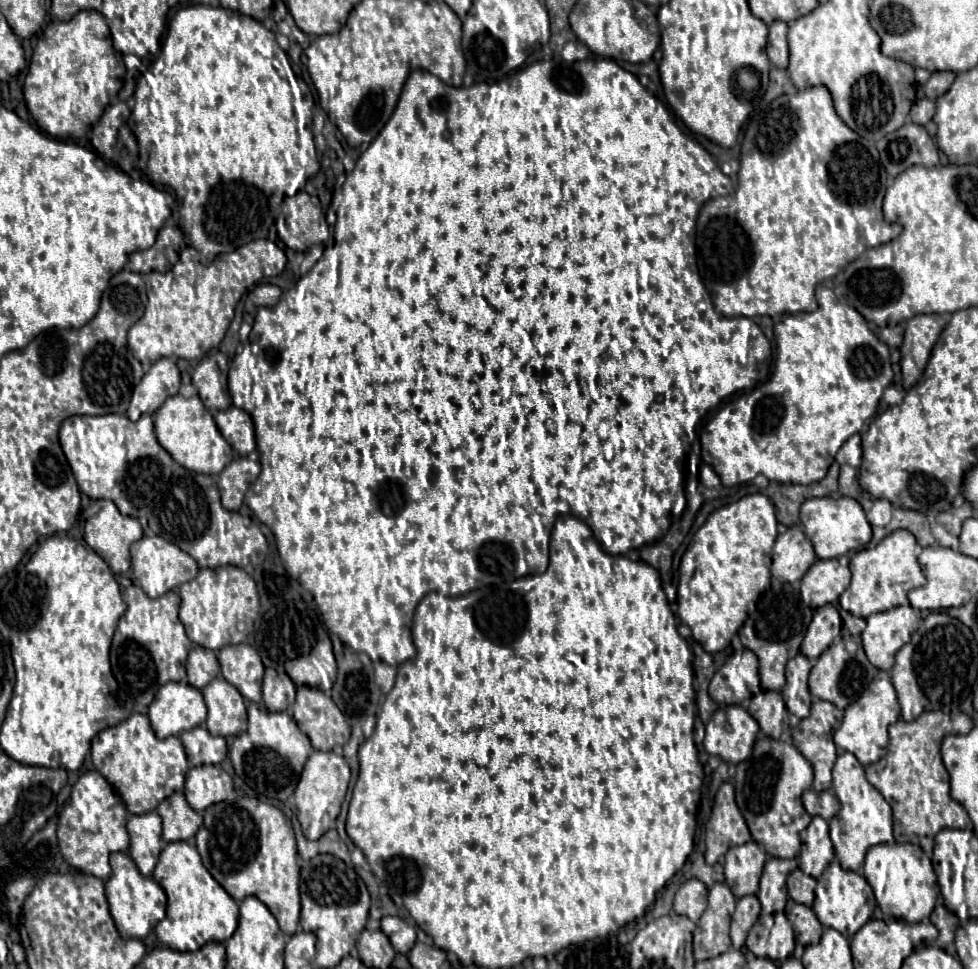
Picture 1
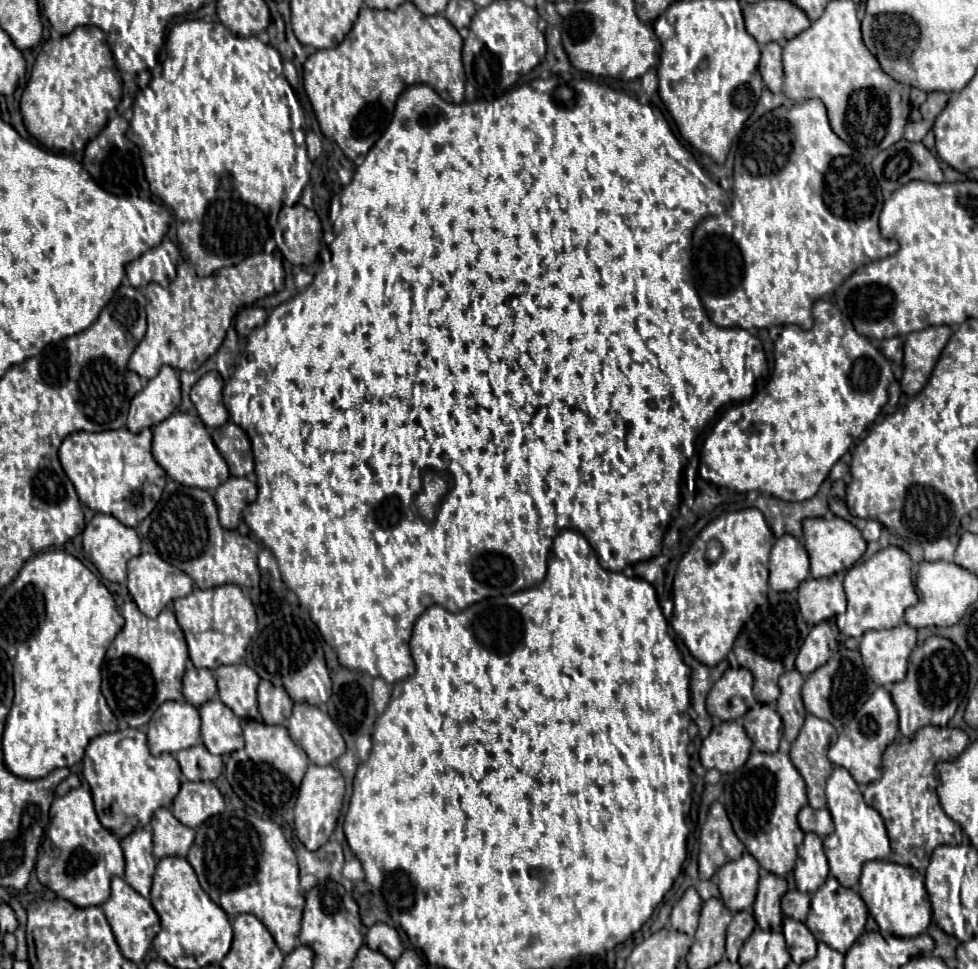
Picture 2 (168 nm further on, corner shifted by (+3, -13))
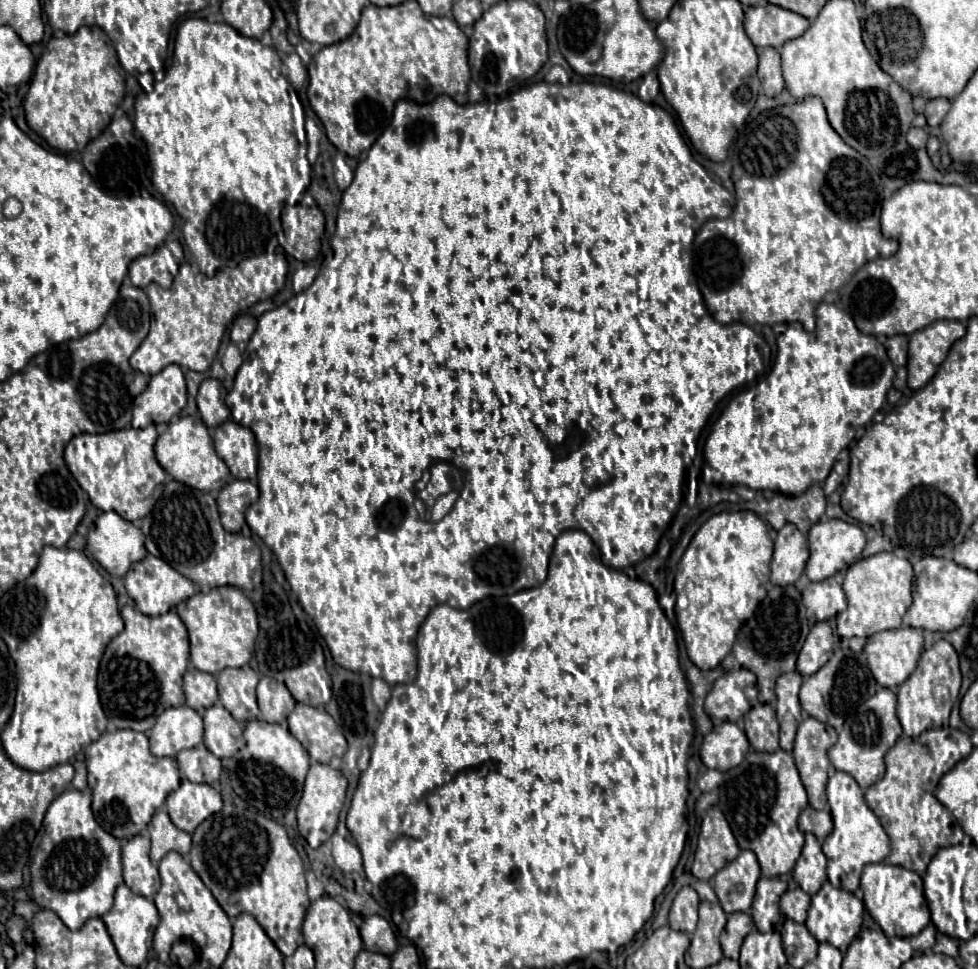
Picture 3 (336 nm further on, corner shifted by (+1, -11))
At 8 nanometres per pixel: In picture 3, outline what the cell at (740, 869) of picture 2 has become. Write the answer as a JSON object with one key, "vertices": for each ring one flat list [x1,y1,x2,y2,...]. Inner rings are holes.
{"vertices":[[741,851,735,861,725,865,713,877,713,891,725,913,743,911,749,913,755,895,755,883,761,877,761,869,755,853]]}

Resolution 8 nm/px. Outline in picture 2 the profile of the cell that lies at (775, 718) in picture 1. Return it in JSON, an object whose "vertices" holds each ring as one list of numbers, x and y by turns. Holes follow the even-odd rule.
{"vertices":[[757,705,743,717,743,727,759,751,775,753,783,737,783,723,773,705]]}

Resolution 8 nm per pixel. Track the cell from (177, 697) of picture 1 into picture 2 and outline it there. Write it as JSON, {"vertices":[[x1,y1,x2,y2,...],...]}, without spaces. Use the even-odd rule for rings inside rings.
{"vertices":[[165,701,147,725,151,755,177,753,201,739,201,717,197,707,185,701]]}

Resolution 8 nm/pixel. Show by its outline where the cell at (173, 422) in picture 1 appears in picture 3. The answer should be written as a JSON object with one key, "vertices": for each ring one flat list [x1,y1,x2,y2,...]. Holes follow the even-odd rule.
{"vertices":[[189,415,189,417,179,417,173,423,169,423,169,429,159,435,155,443,155,455,159,465,179,483,185,483,193,489,199,491,219,491,223,485,231,481,231,473,223,459,215,453,213,439,209,437,207,427,203,425,201,417]]}

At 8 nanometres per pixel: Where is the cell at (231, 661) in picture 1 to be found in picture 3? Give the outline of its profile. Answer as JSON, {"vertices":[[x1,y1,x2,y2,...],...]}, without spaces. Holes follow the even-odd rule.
{"vertices":[[251,667,239,669,223,669,217,675,217,689,219,689,219,703,239,721,257,719,259,707,255,699,259,675]]}

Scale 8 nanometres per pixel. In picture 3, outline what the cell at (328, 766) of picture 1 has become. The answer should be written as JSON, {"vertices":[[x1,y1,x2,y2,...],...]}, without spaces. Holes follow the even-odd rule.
{"vertices":[[323,763,311,765,311,769,307,773,307,779,305,779,303,797,297,805,299,833,307,839,307,843,311,847,319,847,327,839,331,839,331,835,335,833,339,811,341,811,343,801,345,801,345,793,347,793,347,779,341,771,337,771,329,765,323,765]]}

